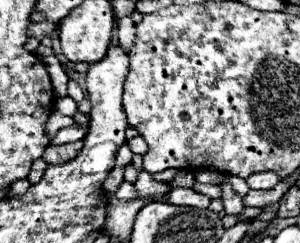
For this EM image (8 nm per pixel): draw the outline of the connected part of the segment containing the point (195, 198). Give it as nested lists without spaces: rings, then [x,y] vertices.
[[[172,188],[166,196],[166,200],[170,204],[178,204],[178,206],[192,206],[192,208],[208,208],[210,206],[210,198],[204,194],[198,194],[192,188]]]

